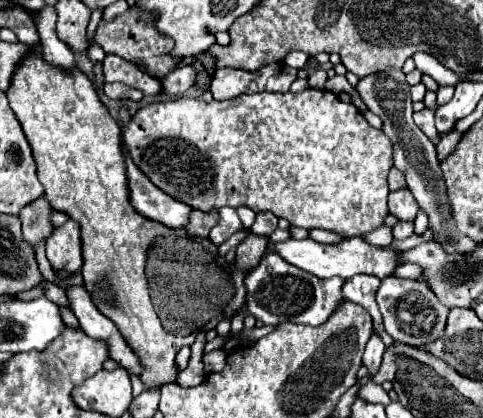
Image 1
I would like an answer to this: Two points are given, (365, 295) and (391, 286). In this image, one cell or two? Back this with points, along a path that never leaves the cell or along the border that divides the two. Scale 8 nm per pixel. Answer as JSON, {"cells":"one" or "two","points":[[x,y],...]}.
{"cells":"two","points":[[380,279],[380,286],[376,293],[376,303],[383,317],[385,332],[395,340],[395,343]]}

